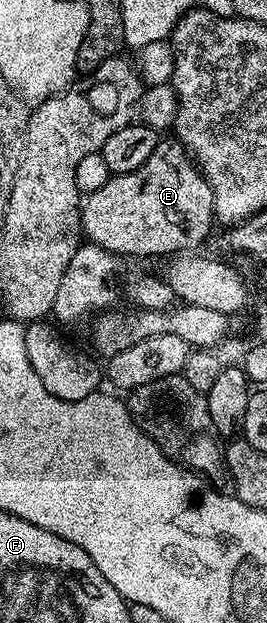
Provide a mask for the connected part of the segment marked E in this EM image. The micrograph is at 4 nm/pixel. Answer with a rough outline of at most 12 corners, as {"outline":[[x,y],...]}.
{"outline":[[180,141],[84,194],[79,229],[122,258],[185,255],[215,229]]}

